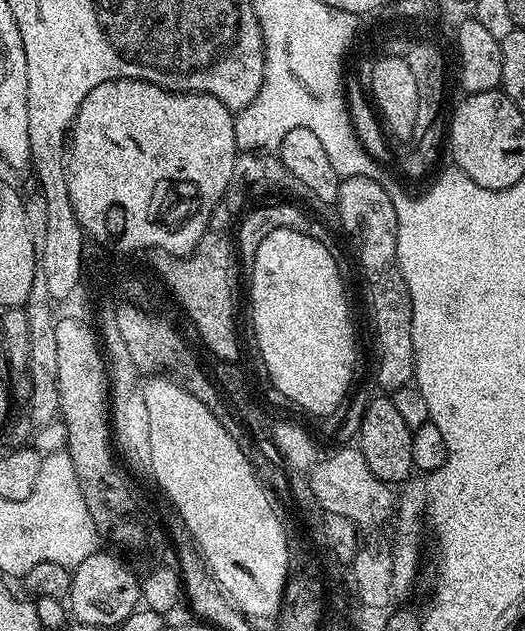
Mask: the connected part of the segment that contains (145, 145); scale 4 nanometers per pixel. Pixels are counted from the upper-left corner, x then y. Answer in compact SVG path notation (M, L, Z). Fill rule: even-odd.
M113 79L104 81L104 85L96 85L88 97L80 105L80 109L74 118L72 134L68 139L68 170L66 180L68 181L68 197L72 201L72 209L80 221L83 232L93 231L100 239L114 242L117 247L131 248L150 246L151 243L166 245L174 249L172 241L178 241L178 233L174 235L170 229L176 229L174 223L178 223L180 207L186 207L186 248L191 247L194 239L202 236L202 225L208 222L206 215L216 209L218 203L223 202L228 189L228 181L232 181L232 165L240 154L234 136L234 115L229 107L225 107L216 97L205 95L199 91L166 91L163 87L157 87L143 79ZM168 209L168 217L164 217L164 211Z

